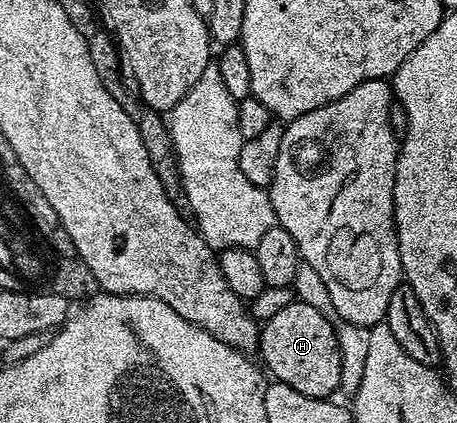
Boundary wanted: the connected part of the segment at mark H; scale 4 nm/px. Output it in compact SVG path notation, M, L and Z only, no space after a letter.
M297 299L272 315L261 326L257 347L263 363L270 368L269 376L288 383L288 387L296 387L300 395L329 398L337 394L341 383L341 355L334 326L320 311Z

